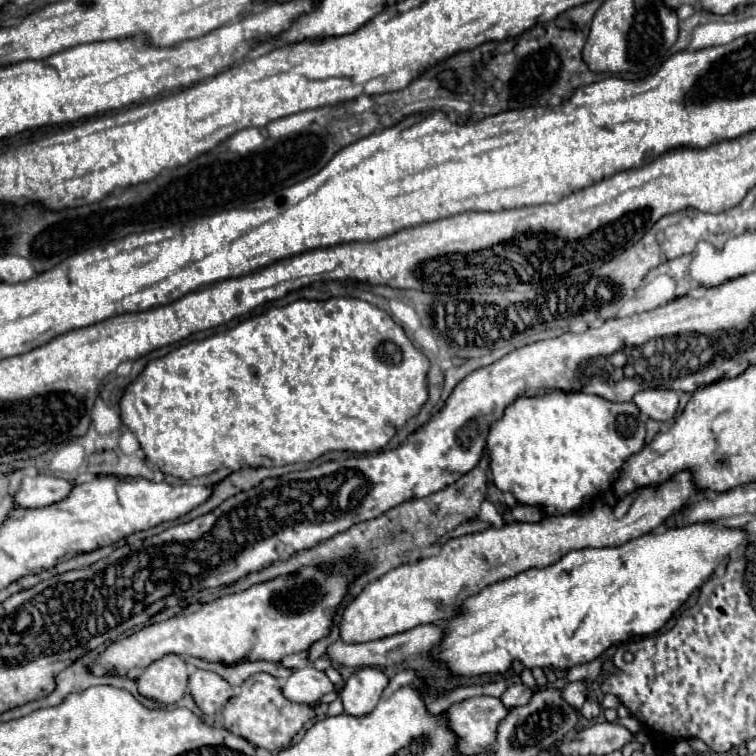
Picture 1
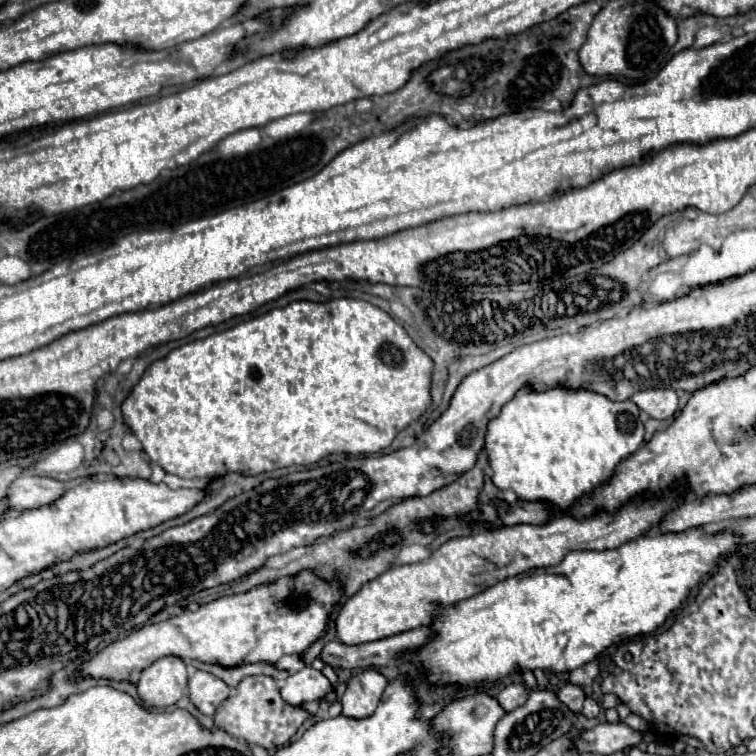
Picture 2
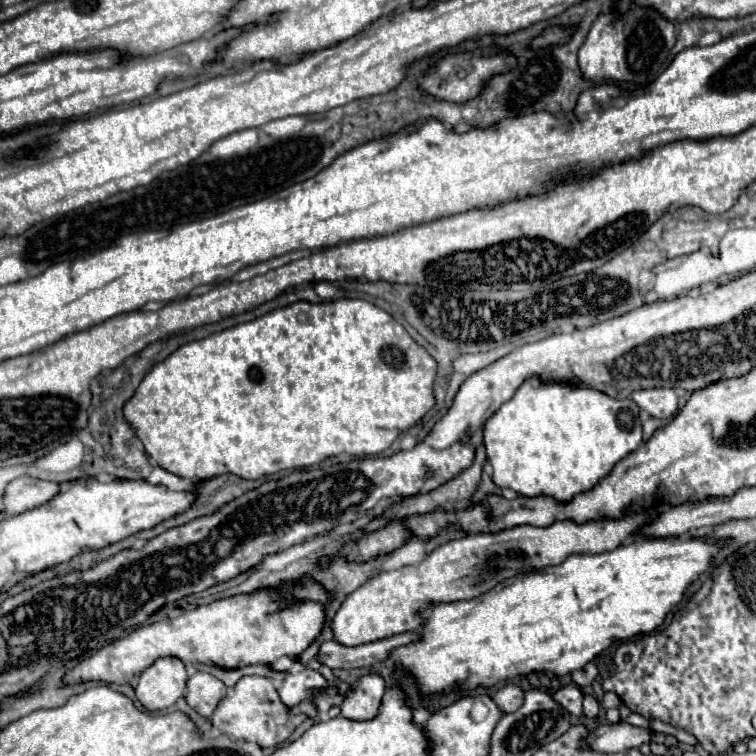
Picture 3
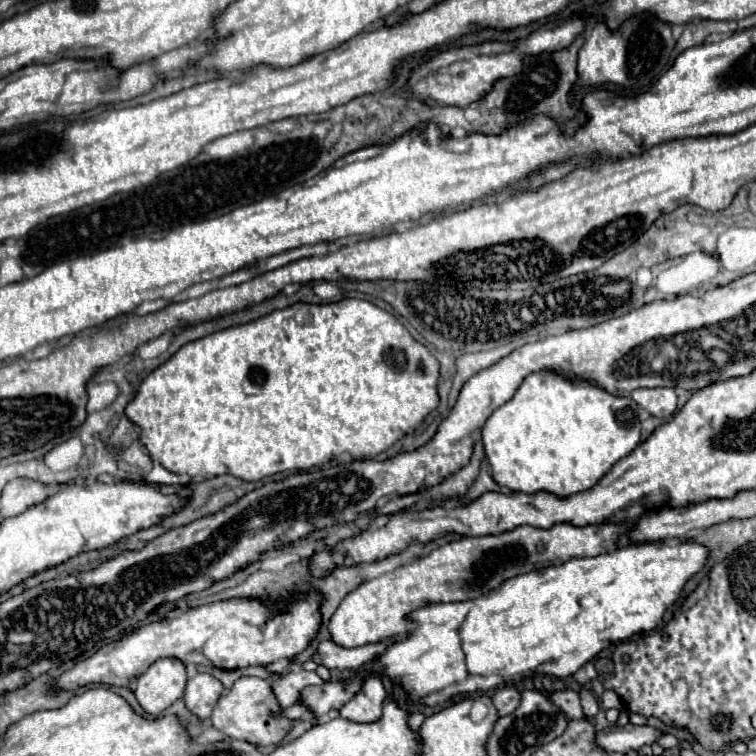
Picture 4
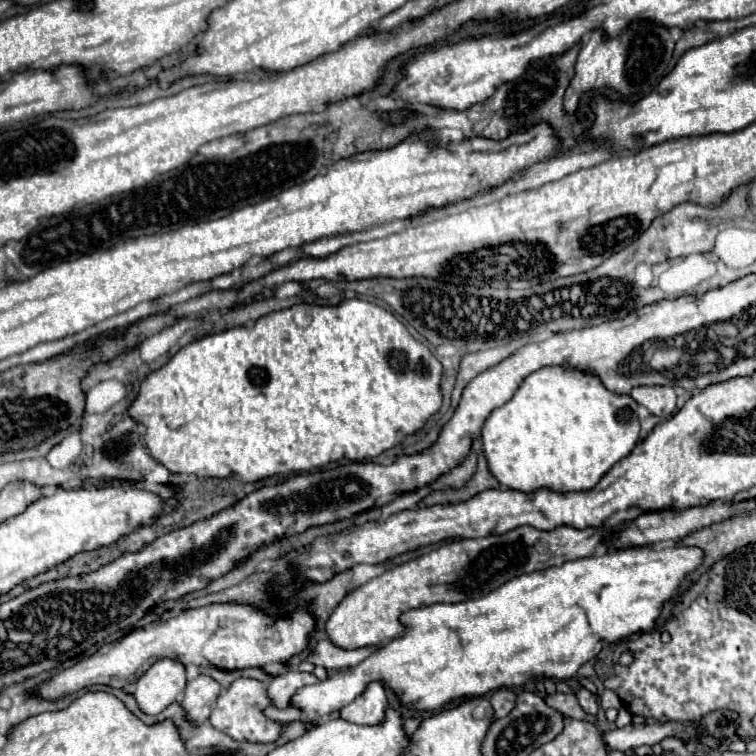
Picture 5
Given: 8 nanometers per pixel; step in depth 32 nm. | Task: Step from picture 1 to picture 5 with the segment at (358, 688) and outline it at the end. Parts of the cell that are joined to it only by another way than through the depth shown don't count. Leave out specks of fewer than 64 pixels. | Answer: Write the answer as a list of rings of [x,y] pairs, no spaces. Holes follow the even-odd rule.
[[[370,682],[366,690],[356,696],[350,704],[346,704],[340,710],[340,716],[348,722],[354,724],[378,724],[384,720],[384,710],[386,710],[386,692],[382,682]]]

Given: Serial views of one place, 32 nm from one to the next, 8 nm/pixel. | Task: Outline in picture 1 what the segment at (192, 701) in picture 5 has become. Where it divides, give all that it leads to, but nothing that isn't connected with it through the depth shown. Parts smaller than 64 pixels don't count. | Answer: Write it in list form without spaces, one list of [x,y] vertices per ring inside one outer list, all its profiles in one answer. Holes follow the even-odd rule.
[[[196,670],[188,682],[190,694],[206,716],[214,716],[234,696],[234,688],[226,678],[210,670]]]

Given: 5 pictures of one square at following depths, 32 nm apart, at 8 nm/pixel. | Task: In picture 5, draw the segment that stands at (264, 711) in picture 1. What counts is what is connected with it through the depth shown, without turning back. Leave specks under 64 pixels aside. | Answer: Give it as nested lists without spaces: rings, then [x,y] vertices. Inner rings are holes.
[[[238,678],[228,690],[224,690],[218,700],[216,706],[212,708],[210,714],[210,724],[228,734],[234,740],[246,740],[246,742],[256,742],[256,744],[272,744],[280,738],[282,728],[286,726],[286,722],[274,722],[270,720],[264,710],[272,706],[270,704],[270,696],[266,696],[266,684],[254,678]]]

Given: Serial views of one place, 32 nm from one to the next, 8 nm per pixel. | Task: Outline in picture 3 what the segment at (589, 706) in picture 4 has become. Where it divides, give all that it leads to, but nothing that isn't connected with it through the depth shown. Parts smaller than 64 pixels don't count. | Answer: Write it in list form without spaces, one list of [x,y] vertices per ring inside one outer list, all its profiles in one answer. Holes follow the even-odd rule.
[[[584,694],[584,716],[586,718],[596,718],[598,710],[600,710],[600,704],[594,700],[594,696]]]

